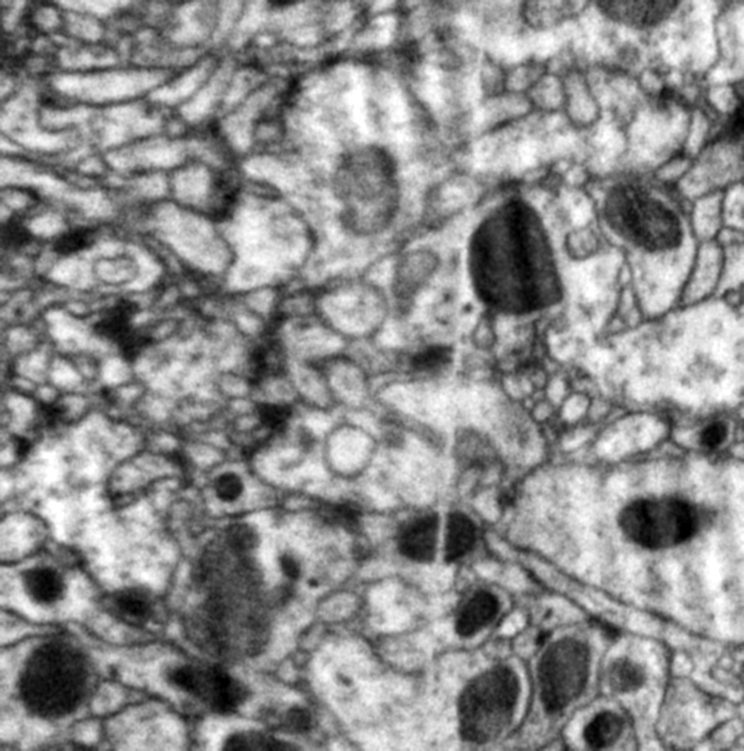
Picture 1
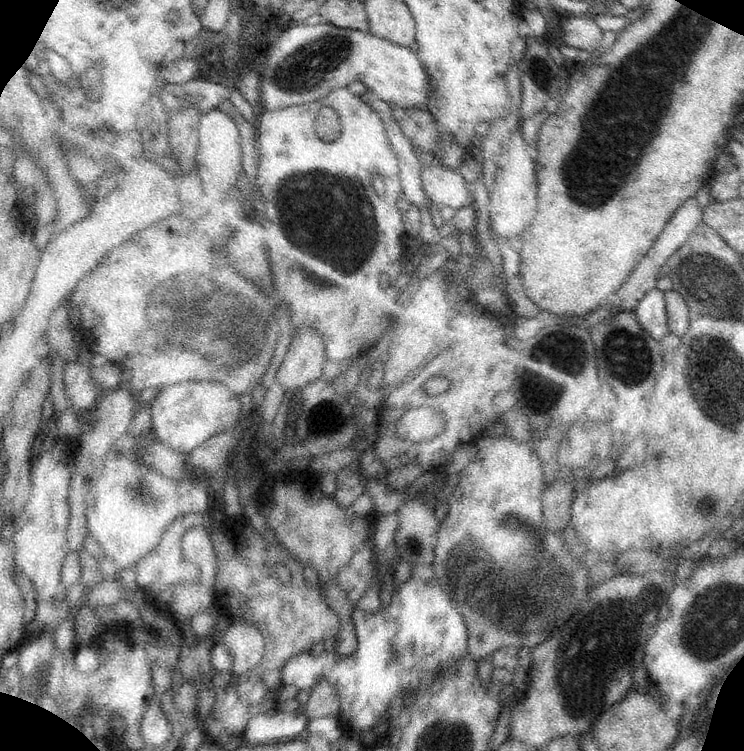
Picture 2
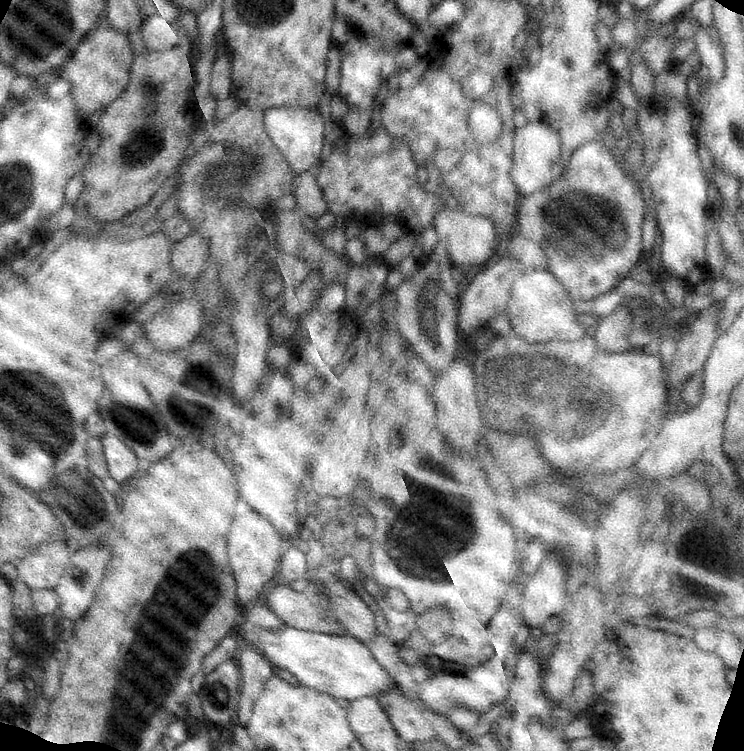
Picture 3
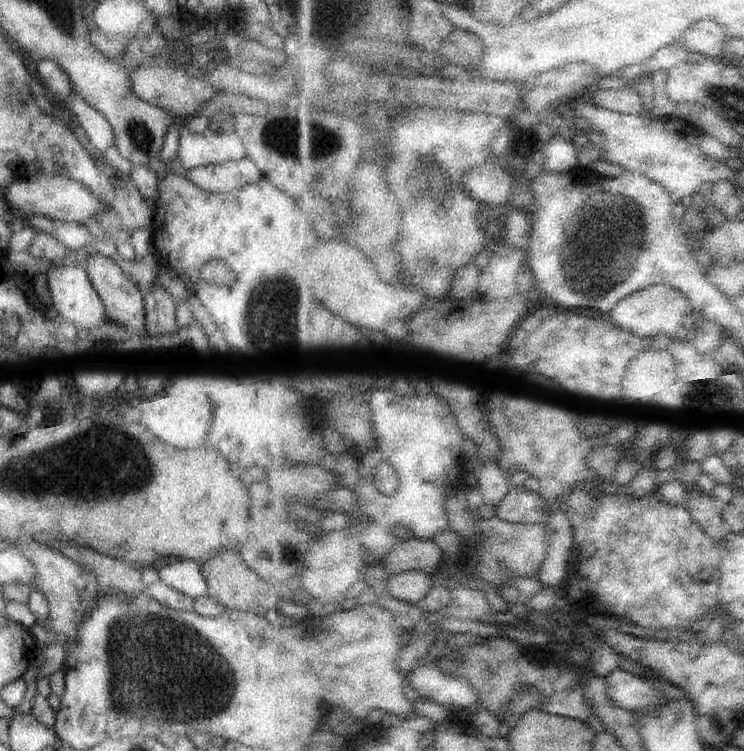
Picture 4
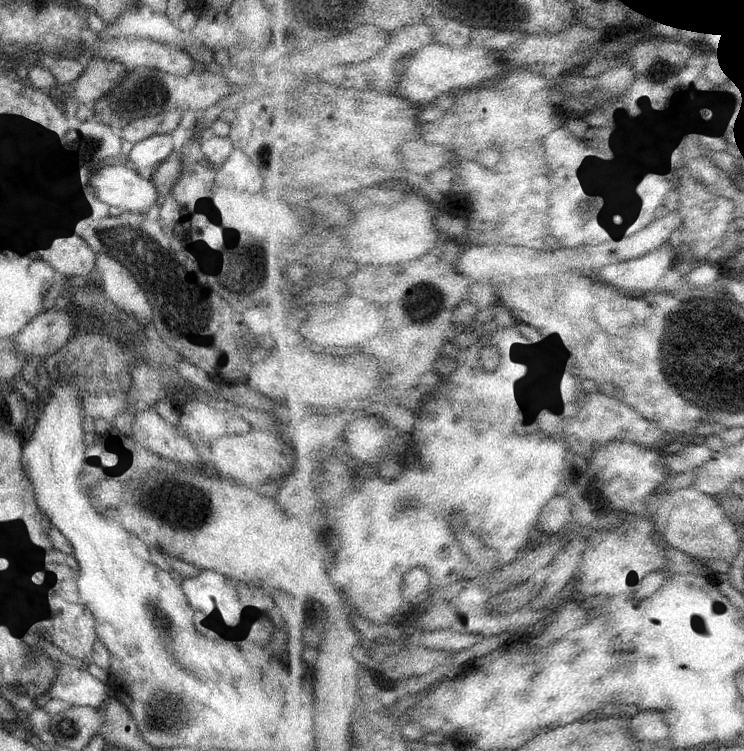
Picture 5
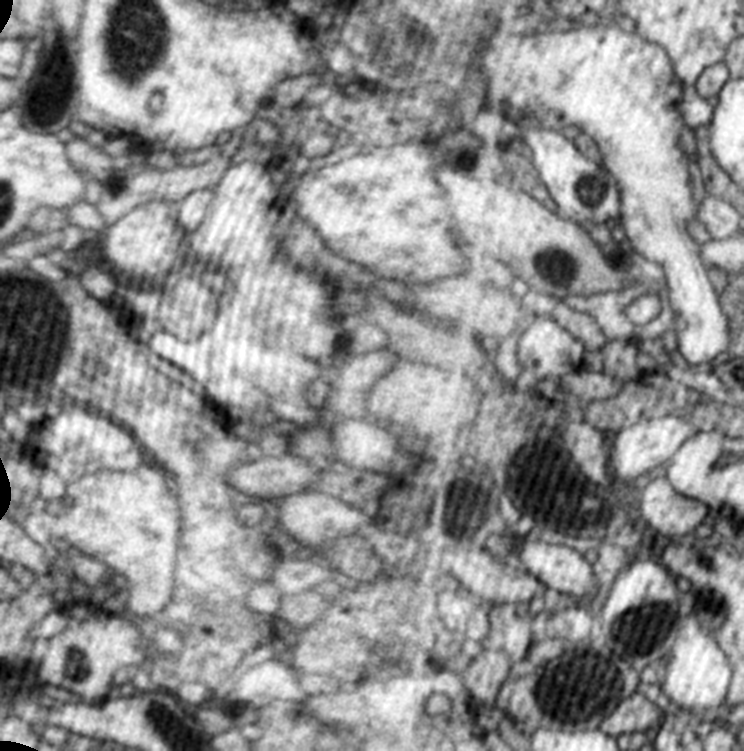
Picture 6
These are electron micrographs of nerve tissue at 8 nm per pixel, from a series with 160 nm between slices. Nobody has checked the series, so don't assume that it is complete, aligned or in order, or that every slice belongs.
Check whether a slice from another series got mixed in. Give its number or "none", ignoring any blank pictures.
none

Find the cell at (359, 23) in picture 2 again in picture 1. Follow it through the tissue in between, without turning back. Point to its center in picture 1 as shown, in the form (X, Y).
(706, 216)

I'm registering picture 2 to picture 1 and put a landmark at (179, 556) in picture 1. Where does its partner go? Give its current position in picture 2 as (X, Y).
(460, 615)

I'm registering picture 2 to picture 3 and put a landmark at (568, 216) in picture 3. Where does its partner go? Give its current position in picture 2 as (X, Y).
(156, 503)

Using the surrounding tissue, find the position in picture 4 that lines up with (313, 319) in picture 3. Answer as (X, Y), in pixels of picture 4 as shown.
(366, 426)

